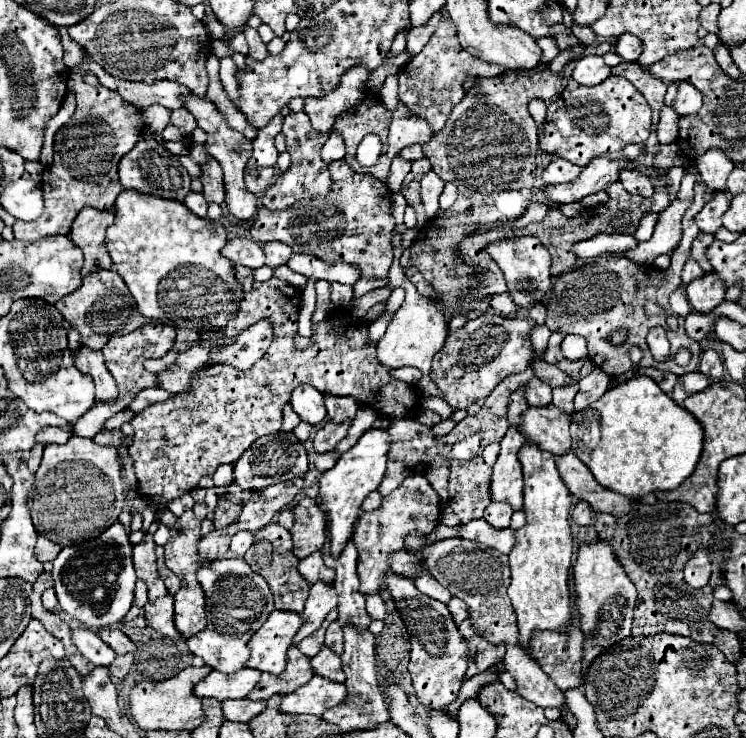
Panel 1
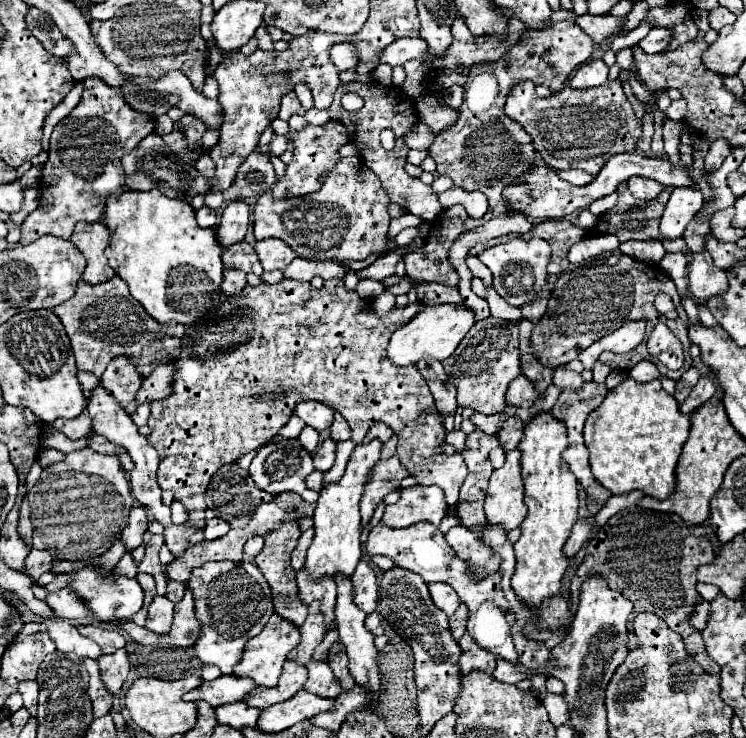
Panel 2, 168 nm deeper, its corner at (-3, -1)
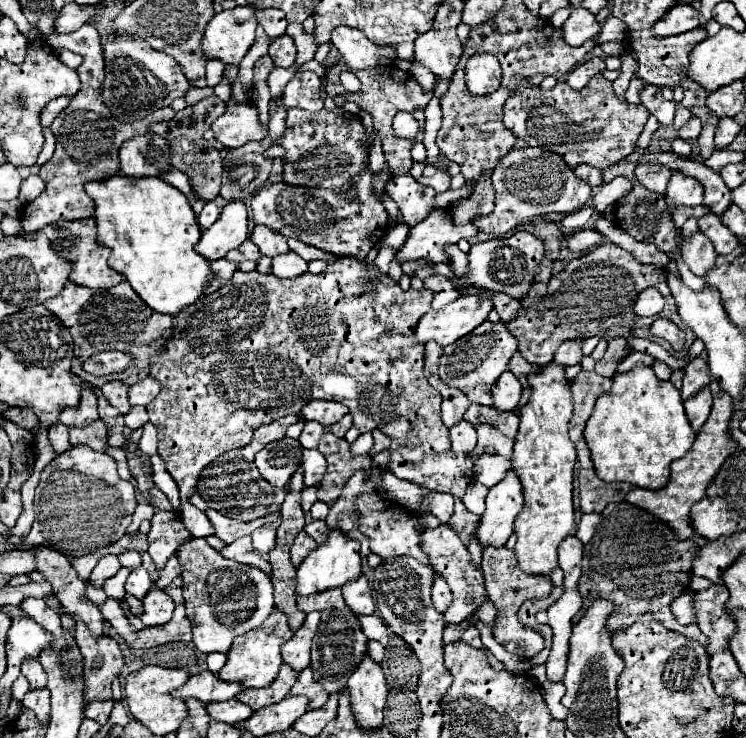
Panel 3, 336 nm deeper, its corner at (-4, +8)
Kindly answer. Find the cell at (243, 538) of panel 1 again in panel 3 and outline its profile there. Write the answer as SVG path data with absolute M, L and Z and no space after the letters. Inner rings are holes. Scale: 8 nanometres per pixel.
M263 525L259 529L255 529L251 533L253 537L253 549L259 551L259 553L269 553L273 549L273 543L275 543L275 527L271 525Z

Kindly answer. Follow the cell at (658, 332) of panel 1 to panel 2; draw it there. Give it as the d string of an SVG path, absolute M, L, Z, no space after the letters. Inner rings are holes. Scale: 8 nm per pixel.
M660 322L652 330L652 334L648 338L648 352L670 370L678 370L684 364L682 344L664 322Z

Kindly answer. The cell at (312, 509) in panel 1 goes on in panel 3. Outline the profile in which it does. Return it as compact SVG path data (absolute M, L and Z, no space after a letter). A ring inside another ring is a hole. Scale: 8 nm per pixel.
M301 531L291 545L291 563L297 567L313 547L315 547L315 539L309 537L305 531Z

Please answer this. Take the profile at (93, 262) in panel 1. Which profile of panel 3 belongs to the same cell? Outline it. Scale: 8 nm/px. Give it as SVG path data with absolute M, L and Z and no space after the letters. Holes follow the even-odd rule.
M93 217L83 219L83 221L59 221L53 225L47 225L43 229L43 233L49 237L53 249L57 249L57 253L65 259L71 259L73 263L73 271L71 271L71 281L83 287L91 287L91 289L101 289L101 287L111 287L117 285L123 277L113 271L107 263L111 251L109 247L103 247L97 239L97 223Z

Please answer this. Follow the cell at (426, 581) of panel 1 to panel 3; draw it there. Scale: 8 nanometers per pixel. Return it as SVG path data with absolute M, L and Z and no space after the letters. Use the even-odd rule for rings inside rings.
M437 577L437 579L435 579L431 597L433 597L433 605L435 605L435 609L441 611L441 613L445 613L447 607L451 605L451 601L453 601L453 593L451 593L451 589L449 589L449 585L447 585L447 581L445 581L443 577Z

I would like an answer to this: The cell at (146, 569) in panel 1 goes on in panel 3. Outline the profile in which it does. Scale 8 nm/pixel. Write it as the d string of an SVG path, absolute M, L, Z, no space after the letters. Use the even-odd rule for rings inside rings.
M157 511L151 519L151 531L147 533L149 537L149 555L161 571L167 563L167 559L177 551L177 547L191 535L181 517L175 511Z

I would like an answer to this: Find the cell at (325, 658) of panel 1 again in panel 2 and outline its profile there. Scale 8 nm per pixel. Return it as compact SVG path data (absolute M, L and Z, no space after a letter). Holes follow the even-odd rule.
M310 660L306 664L308 668L308 682L304 688L320 698L336 698L340 694L340 688L334 680L334 674L326 662L320 660Z

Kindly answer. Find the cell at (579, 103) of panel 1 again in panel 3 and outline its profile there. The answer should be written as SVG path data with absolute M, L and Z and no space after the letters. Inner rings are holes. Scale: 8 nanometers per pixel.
M603 75L593 77L583 89L575 91L565 81L559 81L553 89L541 89L529 83L529 79L521 81L519 87L513 91L513 95L503 105L503 123L507 129L511 129L515 135L525 139L533 147L549 149L557 155L561 155L571 169L575 169L581 163L587 163L591 167L597 167L599 171L619 163L623 157L627 157L635 147L637 139L643 131L645 121L650 113L642 105L630 104L627 101L619 101L613 93L611 81L607 81Z

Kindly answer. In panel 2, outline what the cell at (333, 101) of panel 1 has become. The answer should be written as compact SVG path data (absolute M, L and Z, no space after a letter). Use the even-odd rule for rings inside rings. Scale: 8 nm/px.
M318 108L308 110L304 116L308 116L308 122L310 122L310 124L326 124L326 122L330 120L328 110L318 110Z

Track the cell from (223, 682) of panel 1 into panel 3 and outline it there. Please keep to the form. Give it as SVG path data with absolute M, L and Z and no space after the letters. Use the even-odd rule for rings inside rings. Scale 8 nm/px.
M201 671L199 675L193 675L183 687L175 689L173 697L179 697L179 699L195 697L203 703L211 703L211 701L233 699L241 691L243 691L241 683L237 683L237 681L227 683L223 679L217 679L217 675L213 671Z

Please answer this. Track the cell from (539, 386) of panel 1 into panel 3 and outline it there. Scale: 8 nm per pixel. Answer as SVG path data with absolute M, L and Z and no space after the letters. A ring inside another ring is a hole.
M505 371L499 379L497 379L497 389L493 389L493 399L495 399L495 409L499 411L511 411L519 399L521 399L521 383L517 381L517 377L511 371Z

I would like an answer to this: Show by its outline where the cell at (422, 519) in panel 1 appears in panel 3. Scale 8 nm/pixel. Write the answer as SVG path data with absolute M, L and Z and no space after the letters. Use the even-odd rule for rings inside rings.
M361 575L359 579L345 583L343 597L353 613L357 613L357 615L373 615L375 613L375 603L371 597L371 587L369 587L367 575Z

